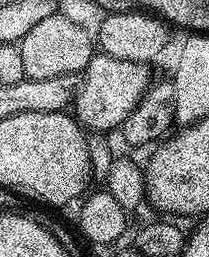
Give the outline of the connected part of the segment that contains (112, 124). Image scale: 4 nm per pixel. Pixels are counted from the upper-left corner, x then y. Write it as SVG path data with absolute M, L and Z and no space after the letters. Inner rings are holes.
M102 52L92 53L87 69L82 71L79 90L73 103L73 114L79 125L88 131L118 131L125 116L129 116L133 108L137 108L137 100L141 100L141 96L151 85L153 81L151 69L146 62L117 60Z

